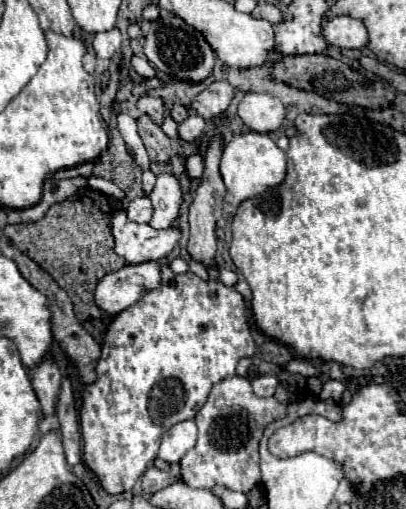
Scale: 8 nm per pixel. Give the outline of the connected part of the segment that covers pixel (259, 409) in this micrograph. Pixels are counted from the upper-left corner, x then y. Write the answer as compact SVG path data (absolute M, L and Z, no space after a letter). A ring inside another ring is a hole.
M232 375L232 377L226 377L224 381L218 381L212 387L204 407L194 417L194 421L198 425L198 443L180 461L182 481L194 489L214 489L218 485L218 487L226 487L226 489L240 491L240 493L250 493L250 489L260 481L260 467L258 467L260 437L262 437L266 425L280 417L286 417L286 405L276 401L274 397L264 399L264 397L254 395L248 377Z

